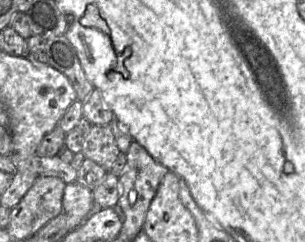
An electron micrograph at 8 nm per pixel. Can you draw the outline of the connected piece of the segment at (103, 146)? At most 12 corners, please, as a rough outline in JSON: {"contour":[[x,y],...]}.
{"contour":[[111,124],[93,125],[82,153],[109,172],[120,154]]}

